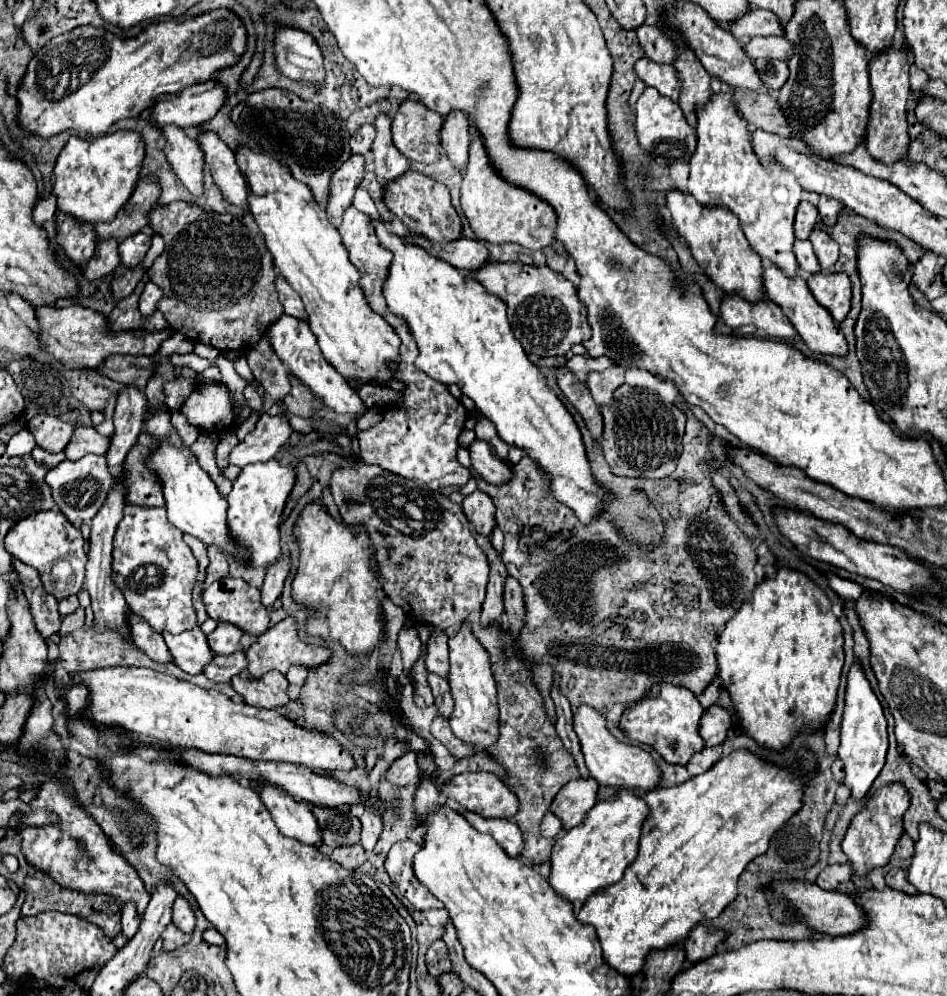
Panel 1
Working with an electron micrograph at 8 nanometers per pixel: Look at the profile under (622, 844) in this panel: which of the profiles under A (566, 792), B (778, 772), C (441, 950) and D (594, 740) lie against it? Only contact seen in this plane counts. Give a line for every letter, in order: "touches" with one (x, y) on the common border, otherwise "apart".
A: touches (584, 818)
B: touches (636, 854)
C: apart
D: touches (630, 789)

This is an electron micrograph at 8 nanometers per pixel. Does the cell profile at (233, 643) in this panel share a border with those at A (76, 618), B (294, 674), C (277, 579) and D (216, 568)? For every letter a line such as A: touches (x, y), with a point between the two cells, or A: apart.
A: apart
B: apart
C: apart
D: apart

